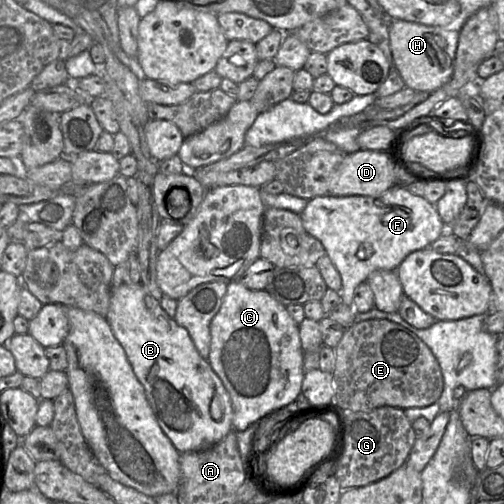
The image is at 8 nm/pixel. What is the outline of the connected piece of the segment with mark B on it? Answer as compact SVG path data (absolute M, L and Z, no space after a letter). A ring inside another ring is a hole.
M141 283L116 288L112 286L105 318L115 338L124 348L136 377L143 385L146 398L161 429L181 454L211 447L233 429L231 399L222 381L208 360L199 354L188 331L162 309L159 301L146 293Z

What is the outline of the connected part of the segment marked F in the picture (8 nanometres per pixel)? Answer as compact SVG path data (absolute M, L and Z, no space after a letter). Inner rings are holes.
M394 185L377 196L317 196L308 201L299 215L307 233L321 242L326 254L339 272L342 279L339 294L342 302L347 306L353 306L355 289L359 284L367 281L373 272L396 271L410 253L429 247L446 232L446 225L440 218L435 204L424 197L412 194L406 186L401 185Z

